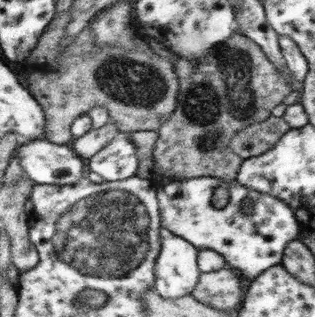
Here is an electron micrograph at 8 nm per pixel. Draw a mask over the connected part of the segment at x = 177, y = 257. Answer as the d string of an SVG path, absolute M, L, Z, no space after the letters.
M164 227L160 229L160 243L154 264L157 292L173 300L191 294L201 274L197 264L199 249Z

